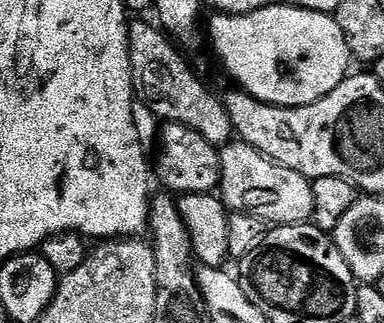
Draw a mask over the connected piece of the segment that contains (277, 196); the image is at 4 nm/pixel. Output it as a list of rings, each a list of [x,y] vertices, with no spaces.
[[[241,140],[231,141],[229,146],[221,147],[222,179],[220,197],[231,211],[240,214],[251,214],[262,218],[265,222],[280,226],[296,226],[306,224],[314,217],[313,188],[311,179],[305,178],[292,168],[284,168],[279,162],[265,158],[256,148],[252,148]]]

